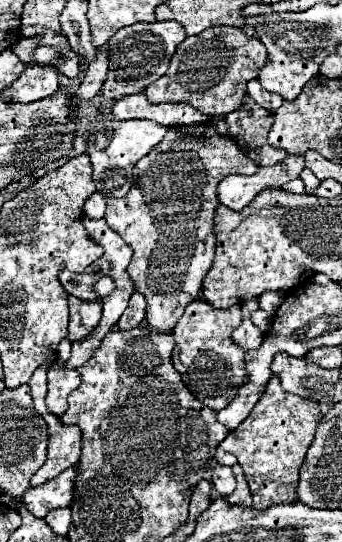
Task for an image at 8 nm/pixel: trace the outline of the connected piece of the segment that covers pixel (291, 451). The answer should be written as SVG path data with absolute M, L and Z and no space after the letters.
M272 377L250 415L220 443L224 451L238 457L238 463L242 465L246 481L250 485L254 509L260 511L270 505L296 501L298 469L306 457L310 443L314 441L320 419L322 413L318 403L286 393L280 387L278 377Z

